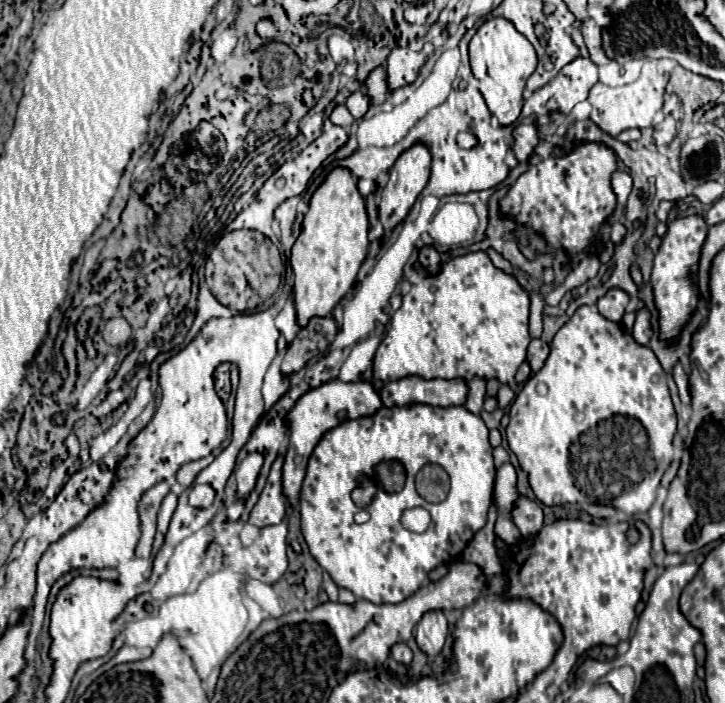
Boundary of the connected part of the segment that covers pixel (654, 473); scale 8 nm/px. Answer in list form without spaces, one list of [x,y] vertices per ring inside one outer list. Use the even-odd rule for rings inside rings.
[[[580,306],[574,316],[558,330],[558,334],[554,336],[552,344],[550,344],[552,352],[544,364],[544,368],[536,374],[532,374],[532,378],[526,382],[526,386],[522,388],[522,392],[516,396],[516,400],[512,402],[510,408],[510,424],[506,428],[506,438],[508,438],[508,446],[510,450],[518,456],[518,462],[522,466],[522,470],[528,472],[530,478],[530,486],[536,494],[536,498],[540,502],[544,502],[546,506],[558,506],[558,504],[610,504],[626,514],[636,514],[636,512],[648,512],[650,506],[656,500],[656,492],[660,486],[660,480],[664,476],[664,472],[668,470],[670,462],[672,462],[672,438],[676,434],[676,412],[670,400],[670,392],[668,392],[668,384],[666,384],[666,374],[660,366],[660,362],[656,360],[654,352],[646,346],[638,346],[634,342],[634,338],[622,330],[620,324],[606,320],[604,316],[600,316],[598,310],[590,308],[590,306]],[[544,382],[548,392],[546,394],[538,394],[536,392],[536,384]]]

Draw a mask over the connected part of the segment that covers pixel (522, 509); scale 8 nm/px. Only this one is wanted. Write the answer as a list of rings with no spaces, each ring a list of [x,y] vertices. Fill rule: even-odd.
[[[520,496],[520,500],[516,502],[516,508],[512,510],[510,516],[524,538],[534,538],[544,526],[542,508],[524,496]]]

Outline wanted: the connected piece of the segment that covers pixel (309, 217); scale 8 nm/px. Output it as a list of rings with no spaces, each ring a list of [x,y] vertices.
[[[336,168],[312,194],[302,222],[302,232],[292,246],[290,264],[294,270],[294,304],[300,328],[304,328],[314,316],[330,316],[338,302],[354,288],[366,250],[368,216],[364,198],[358,192],[356,178],[346,168]]]

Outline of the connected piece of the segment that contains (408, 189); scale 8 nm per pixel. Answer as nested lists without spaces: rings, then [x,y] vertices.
[[[416,144],[416,146],[412,146],[410,150],[406,150],[396,160],[396,164],[390,170],[388,184],[380,190],[380,202],[378,202],[378,216],[380,216],[380,222],[382,222],[386,234],[390,234],[400,222],[404,222],[404,218],[408,216],[410,208],[414,206],[416,198],[424,190],[428,178],[430,178],[430,152],[428,152],[426,146]]]

